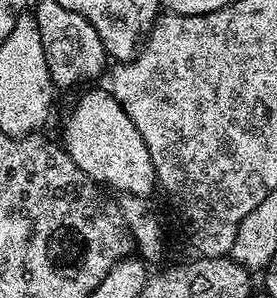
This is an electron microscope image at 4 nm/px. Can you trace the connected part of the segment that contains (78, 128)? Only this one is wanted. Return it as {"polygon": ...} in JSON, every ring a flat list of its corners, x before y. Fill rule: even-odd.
{"polygon":[[108,89,91,90,74,106,65,124,63,148,88,178,104,183,110,191,118,190,118,195,134,194,143,198,152,195,153,186,155,190,158,185,155,164,151,164,151,152,143,144,139,128,131,124,131,116,123,112]]}

